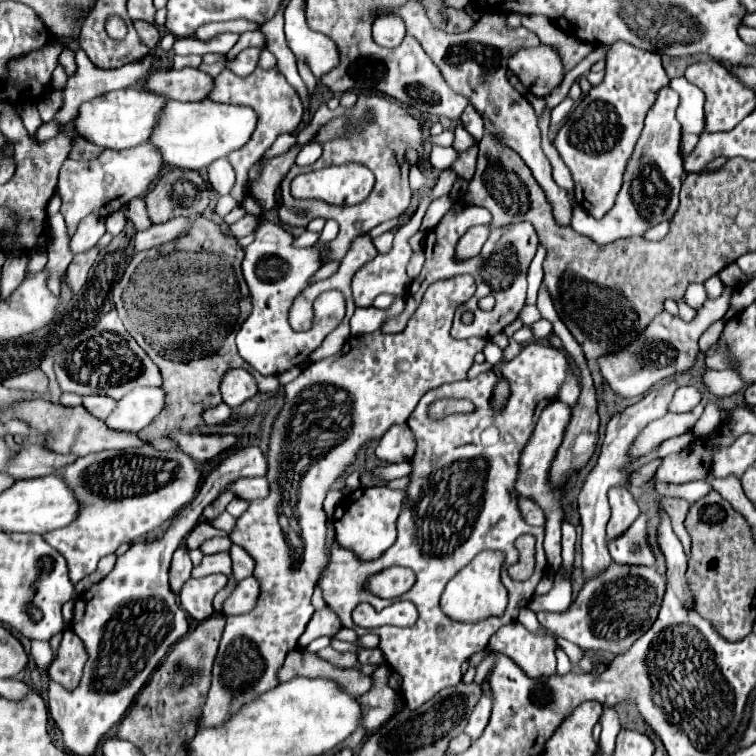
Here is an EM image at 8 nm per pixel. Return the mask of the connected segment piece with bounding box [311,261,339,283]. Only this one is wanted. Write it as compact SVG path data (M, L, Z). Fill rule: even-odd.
M339 261L325 263L311 278L312 283L323 280L334 274L339 267Z

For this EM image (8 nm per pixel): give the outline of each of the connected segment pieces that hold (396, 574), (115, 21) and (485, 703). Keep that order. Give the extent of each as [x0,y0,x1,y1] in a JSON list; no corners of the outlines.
[[364,566,416,598],[106,18,126,38],[466,696,492,740]]

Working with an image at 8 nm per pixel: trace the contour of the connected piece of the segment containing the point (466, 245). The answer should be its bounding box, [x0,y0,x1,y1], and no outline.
[458,226,490,260]

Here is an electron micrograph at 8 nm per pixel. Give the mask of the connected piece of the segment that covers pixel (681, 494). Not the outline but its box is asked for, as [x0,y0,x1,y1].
[656,482,712,504]

